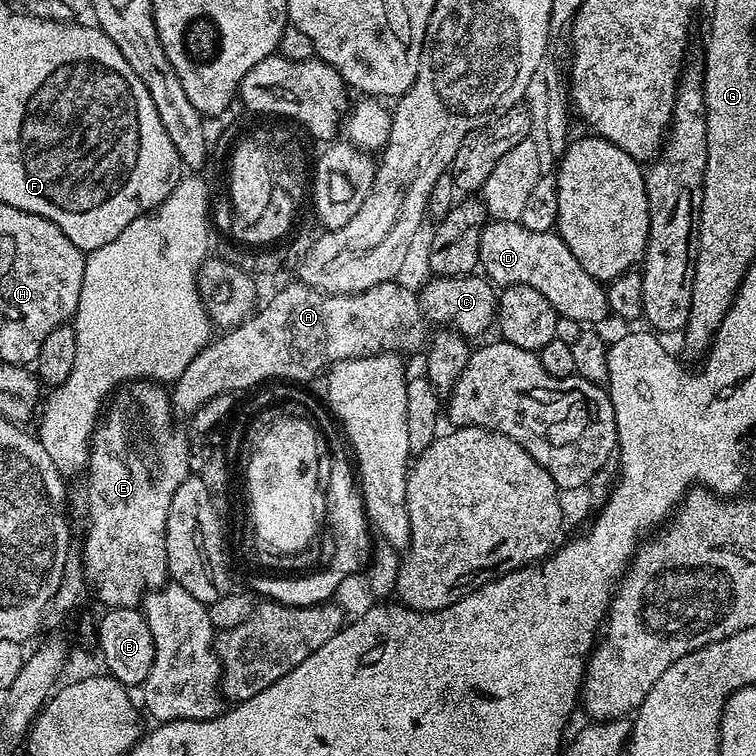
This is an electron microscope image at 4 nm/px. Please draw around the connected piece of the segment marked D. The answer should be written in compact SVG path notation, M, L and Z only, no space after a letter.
M492 220L484 225L480 232L480 263L483 275L487 277L493 285L507 286L510 284L521 284L530 286L554 306L557 317L573 320L576 326L596 326L599 320L609 319L608 294L605 285L601 281L594 279L570 254L570 246L555 231L539 232L536 228L527 228L520 220Z

